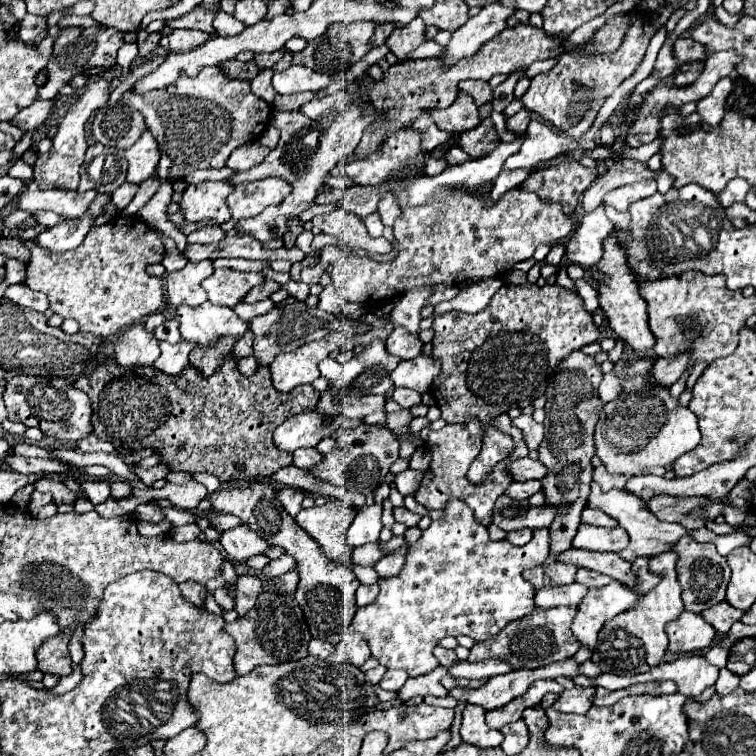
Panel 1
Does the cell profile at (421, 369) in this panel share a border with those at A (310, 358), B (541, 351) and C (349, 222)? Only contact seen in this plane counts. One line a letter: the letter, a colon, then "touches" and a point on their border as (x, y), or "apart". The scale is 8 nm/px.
A: apart
B: touches (437, 373)
C: apart

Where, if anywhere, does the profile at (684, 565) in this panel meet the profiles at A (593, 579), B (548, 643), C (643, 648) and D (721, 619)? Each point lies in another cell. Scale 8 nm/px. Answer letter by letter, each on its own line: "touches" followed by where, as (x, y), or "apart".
A: apart
B: apart
C: touches (677, 578)
D: touches (712, 606)

